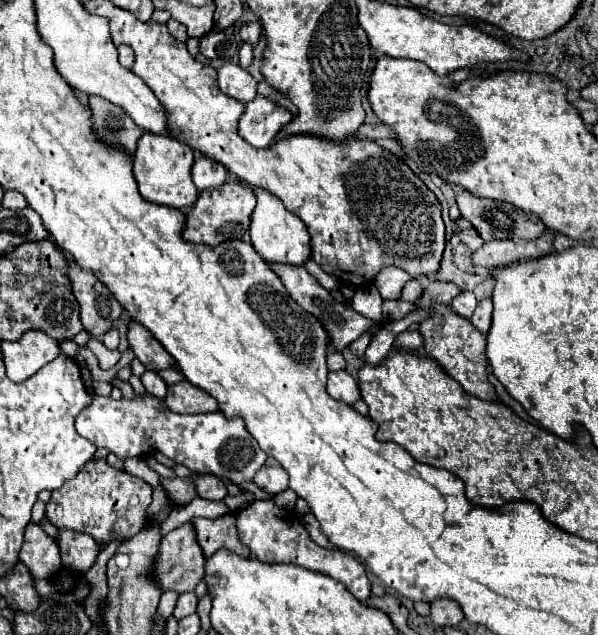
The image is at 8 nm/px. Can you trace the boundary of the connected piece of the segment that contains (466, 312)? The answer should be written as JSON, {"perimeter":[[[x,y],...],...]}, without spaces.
{"perimeter":[[[460,292],[452,302],[450,302],[450,306],[452,306],[452,310],[454,312],[458,312],[462,318],[472,318],[472,314],[474,314],[474,310],[476,310],[476,304],[478,304],[478,300],[476,300],[476,296],[472,294],[472,292]]]}

